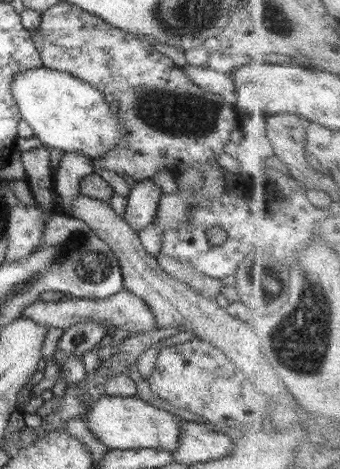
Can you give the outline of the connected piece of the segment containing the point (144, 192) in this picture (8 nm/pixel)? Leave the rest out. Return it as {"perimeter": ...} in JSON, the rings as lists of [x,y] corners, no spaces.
{"perimeter":[[[153,180],[138,181],[127,197],[124,220],[137,232],[153,222],[161,197],[161,191]]]}

